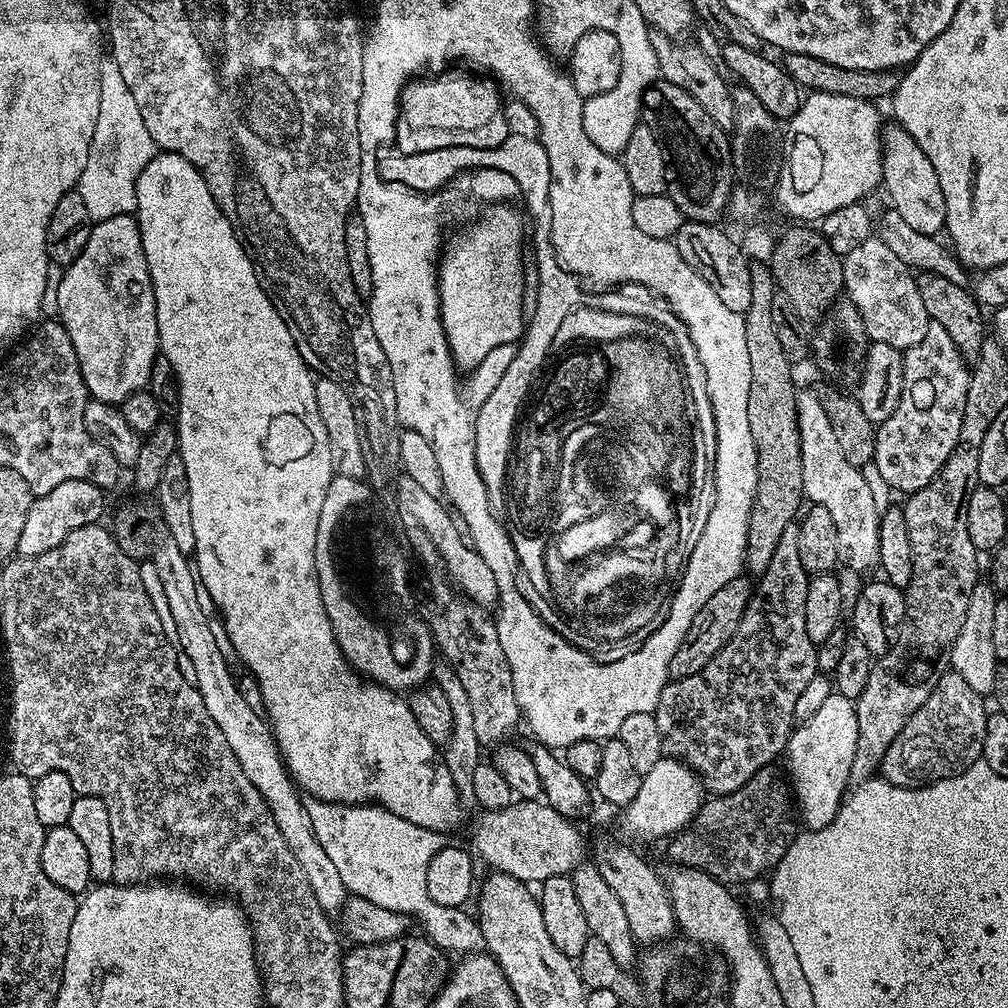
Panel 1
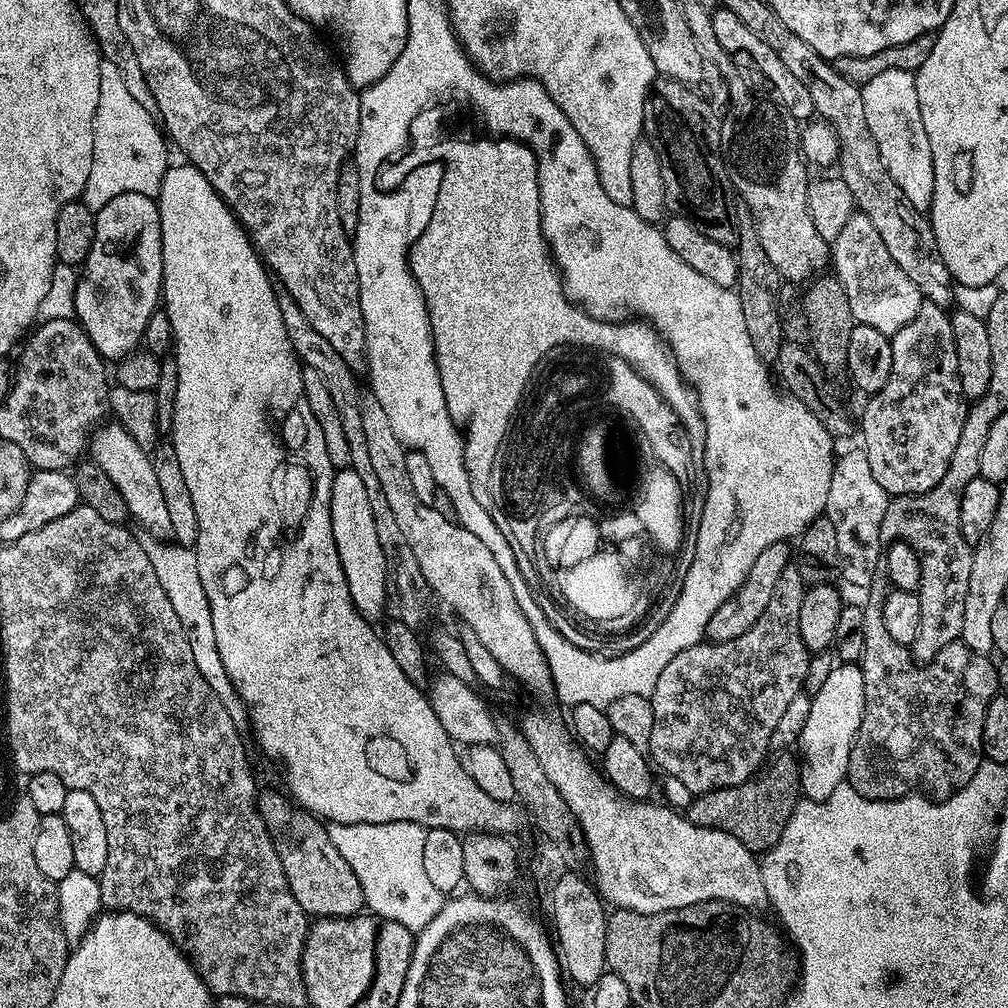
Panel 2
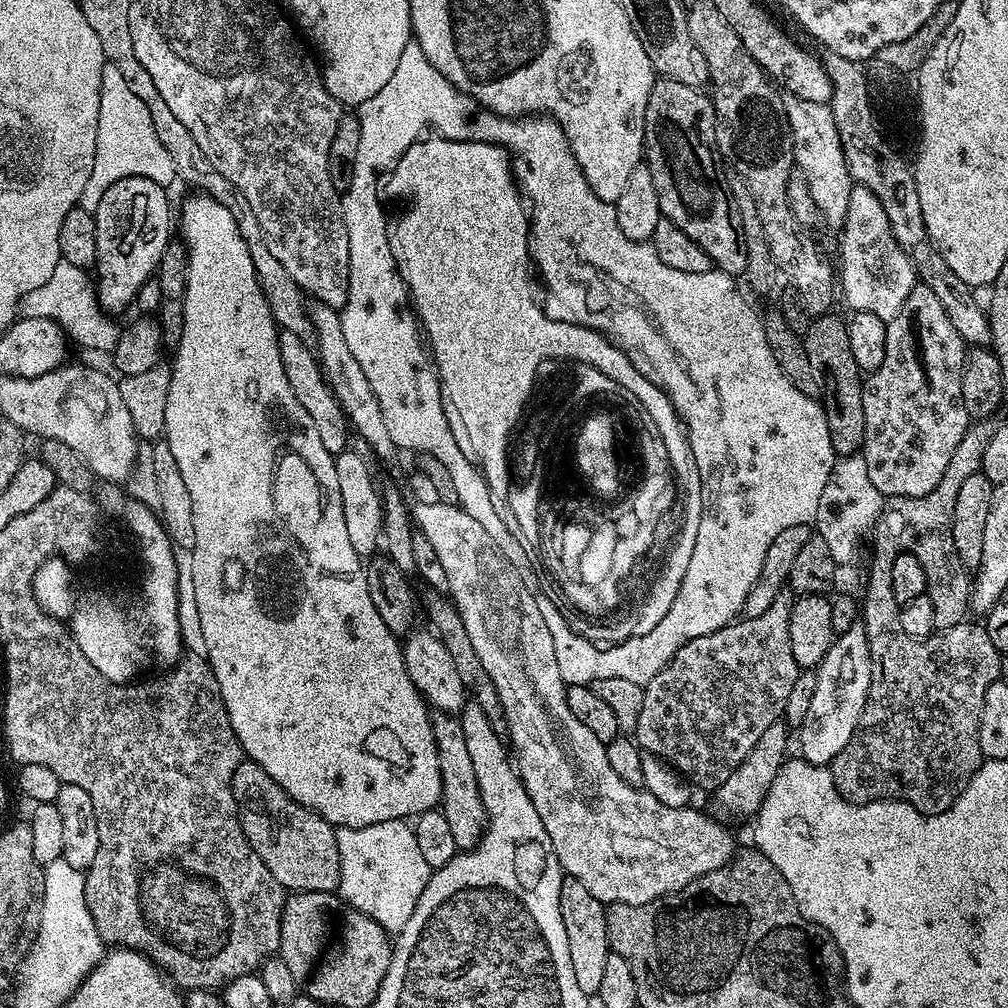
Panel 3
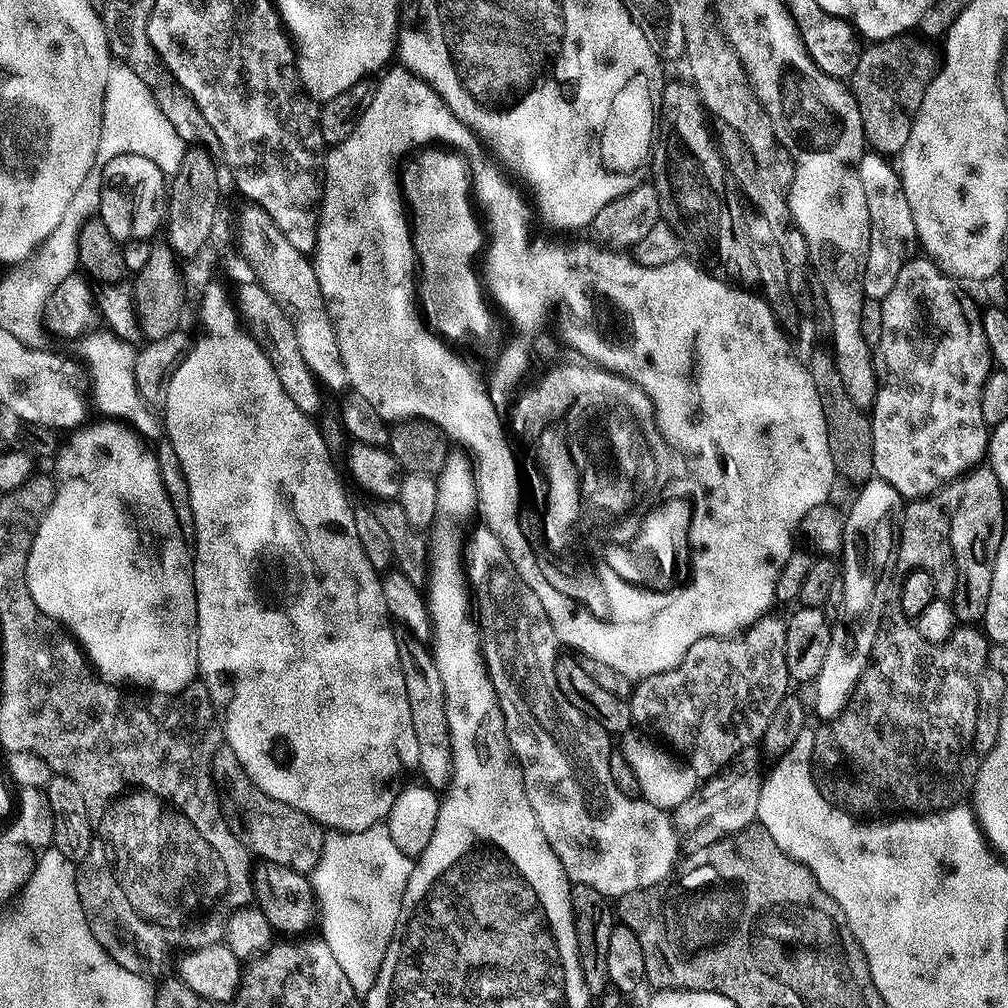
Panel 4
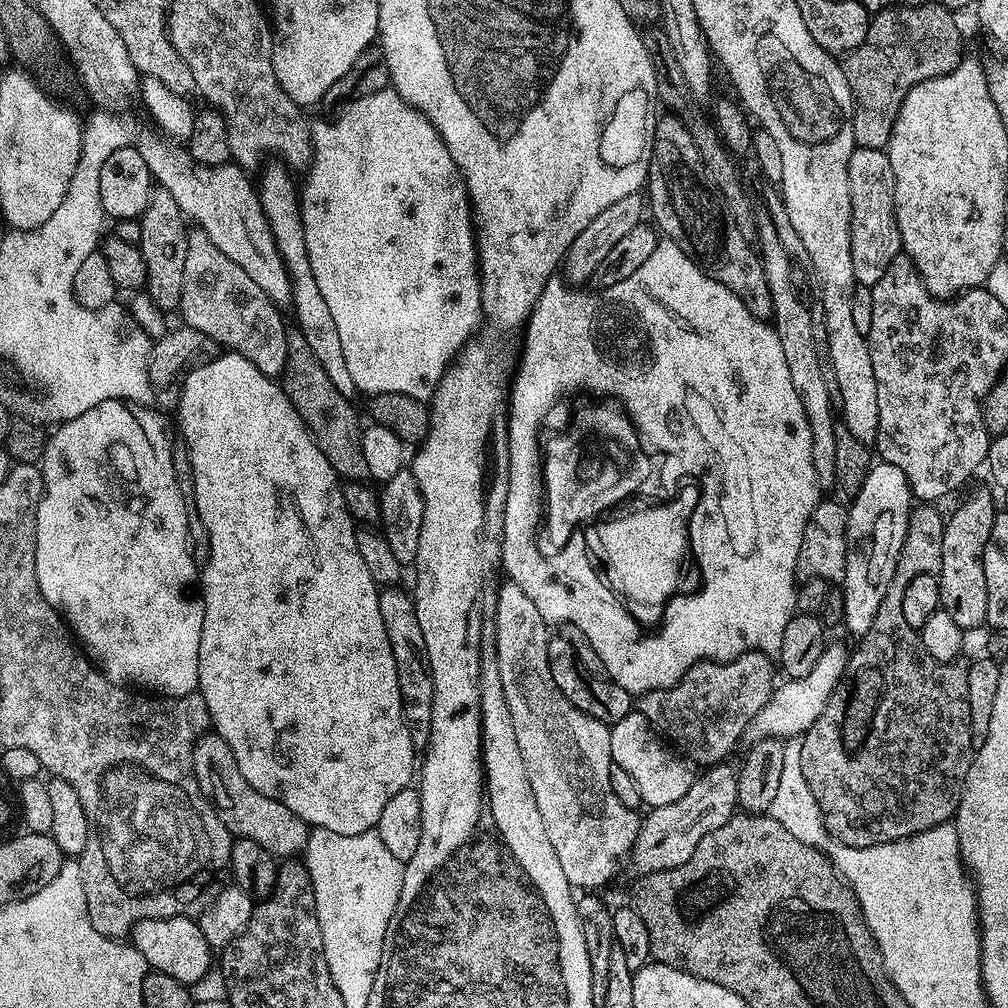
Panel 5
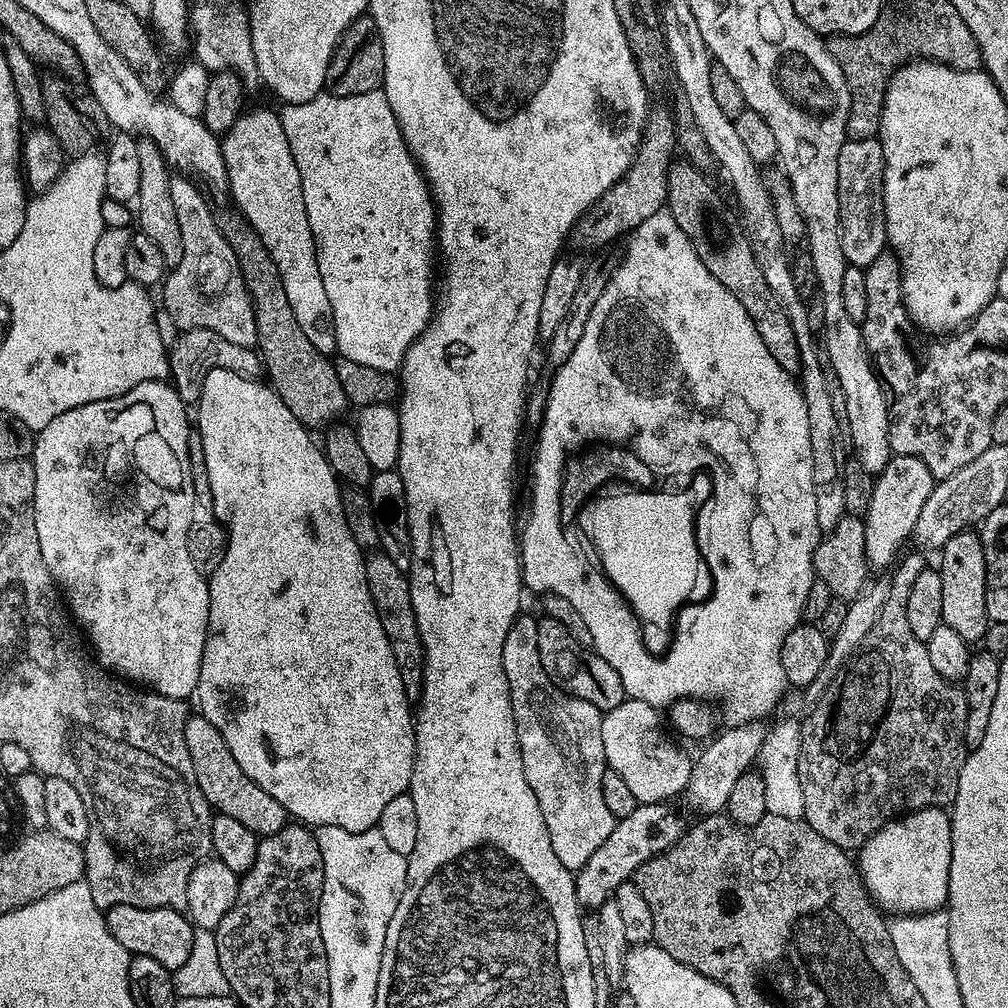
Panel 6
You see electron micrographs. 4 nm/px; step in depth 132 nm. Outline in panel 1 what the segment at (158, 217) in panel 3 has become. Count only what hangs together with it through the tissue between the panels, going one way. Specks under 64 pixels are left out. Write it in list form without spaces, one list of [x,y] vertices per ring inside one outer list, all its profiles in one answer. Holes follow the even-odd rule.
[[[135,215],[95,221],[82,254],[63,271],[55,315],[64,325],[66,334],[70,334],[70,342],[74,342],[74,354],[89,397],[119,406],[130,398],[130,394],[143,392],[149,387],[151,367],[160,352],[154,286],[146,266],[146,250],[142,250],[142,234]]]

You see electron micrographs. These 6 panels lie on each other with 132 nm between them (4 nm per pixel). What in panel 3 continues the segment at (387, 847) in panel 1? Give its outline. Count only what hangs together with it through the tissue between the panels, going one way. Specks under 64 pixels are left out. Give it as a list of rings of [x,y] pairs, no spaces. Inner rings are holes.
[[[391,820],[361,828],[336,828],[336,841],[340,859],[338,896],[348,903],[349,909],[370,917],[390,934],[400,932],[410,922],[410,914],[414,914],[414,906],[418,906],[418,898],[428,885],[430,875],[428,864],[418,850],[413,825],[404,820]]]

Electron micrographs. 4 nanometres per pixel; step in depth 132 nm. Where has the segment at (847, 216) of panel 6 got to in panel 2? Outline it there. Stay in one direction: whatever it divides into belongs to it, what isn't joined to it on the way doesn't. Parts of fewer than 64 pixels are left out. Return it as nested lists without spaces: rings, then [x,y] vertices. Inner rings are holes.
[[[854,211],[842,232],[830,244],[830,264],[833,269],[836,267],[834,275],[842,282],[846,298],[850,298],[855,323],[874,326],[874,330],[891,334],[902,330],[902,326],[918,314],[922,303],[918,286],[914,286],[898,267],[898,262],[890,258],[890,250],[886,250],[878,230],[874,230],[874,222],[870,222],[864,212]]]

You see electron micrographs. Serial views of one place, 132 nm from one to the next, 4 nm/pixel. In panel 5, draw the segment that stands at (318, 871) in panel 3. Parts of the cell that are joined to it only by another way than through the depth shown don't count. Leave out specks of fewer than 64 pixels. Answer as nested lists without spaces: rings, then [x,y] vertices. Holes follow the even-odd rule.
[[[215,730],[205,732],[194,746],[192,761],[202,794],[212,803],[212,809],[228,827],[233,837],[258,842],[262,850],[277,858],[299,857],[303,853],[305,846],[308,845],[310,831],[308,823],[298,818],[294,810],[282,806],[282,802],[262,794],[262,790],[254,790],[254,786],[246,782],[242,770],[238,770],[234,750],[230,750],[230,742],[226,742],[226,738],[219,736]]]

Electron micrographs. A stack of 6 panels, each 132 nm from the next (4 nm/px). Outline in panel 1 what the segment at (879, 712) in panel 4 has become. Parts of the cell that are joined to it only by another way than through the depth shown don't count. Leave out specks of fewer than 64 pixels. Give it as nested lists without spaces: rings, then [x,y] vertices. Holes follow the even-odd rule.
[[[945,671],[934,686],[930,698],[909,718],[886,750],[879,775],[899,788],[924,788],[938,780],[962,774],[984,754],[986,722],[985,697],[970,690],[957,672]]]

